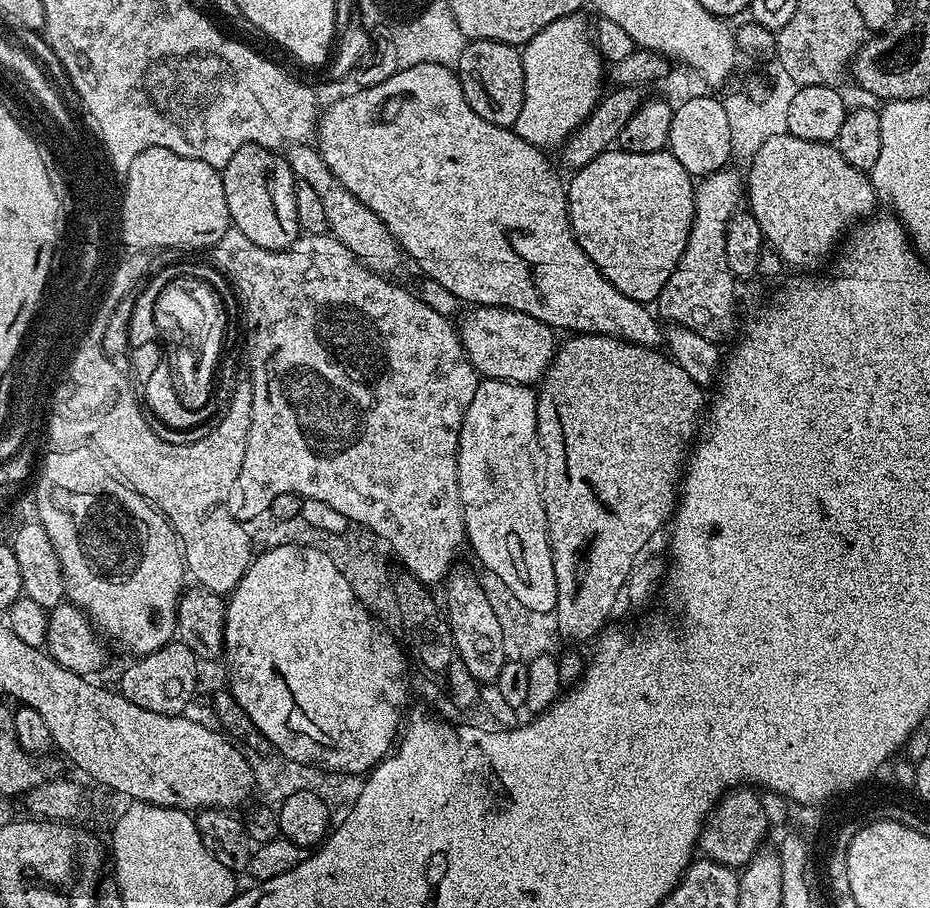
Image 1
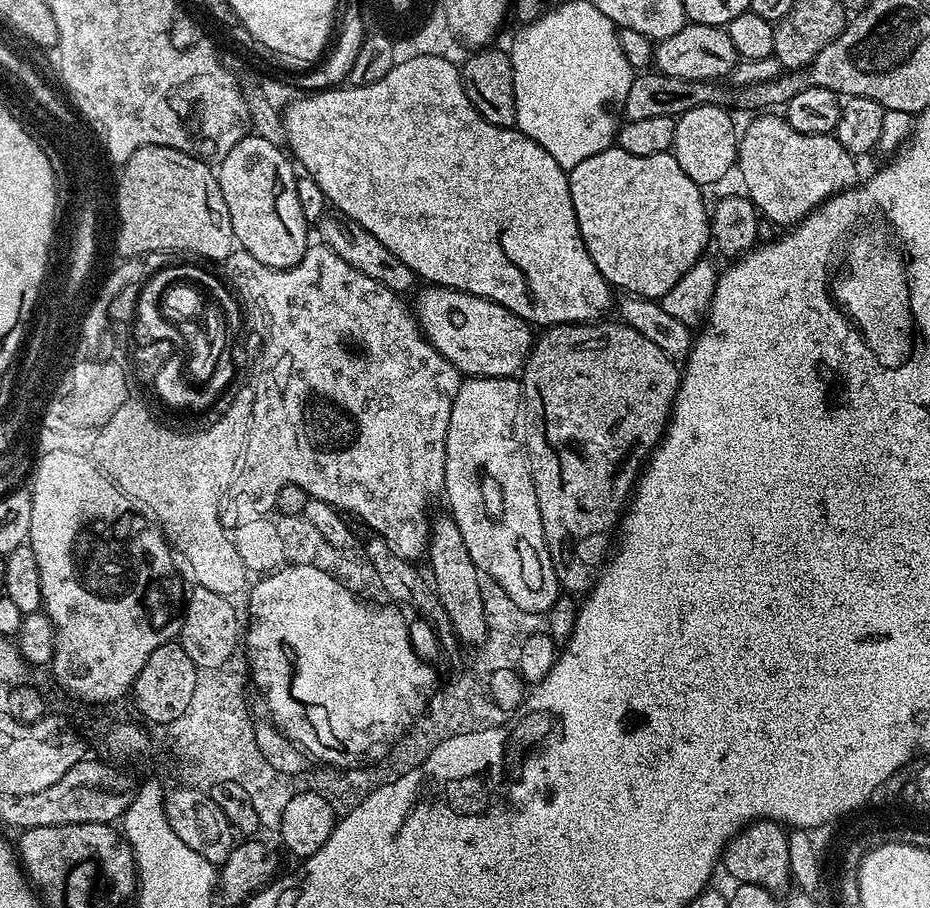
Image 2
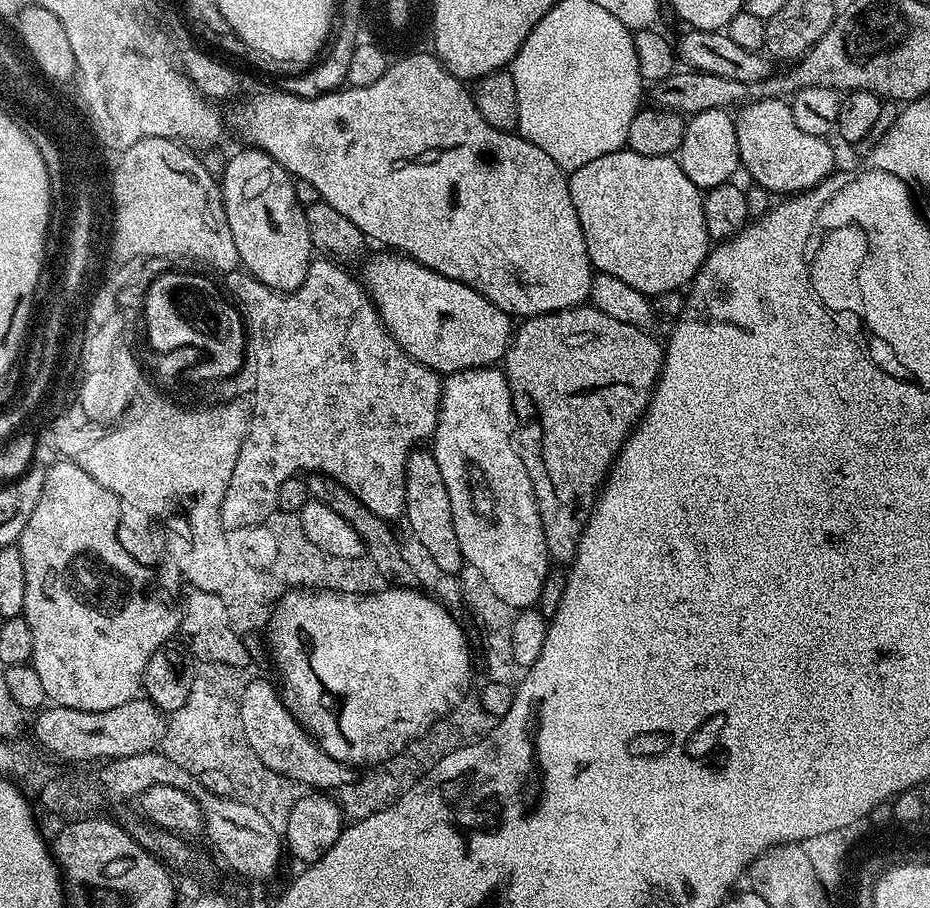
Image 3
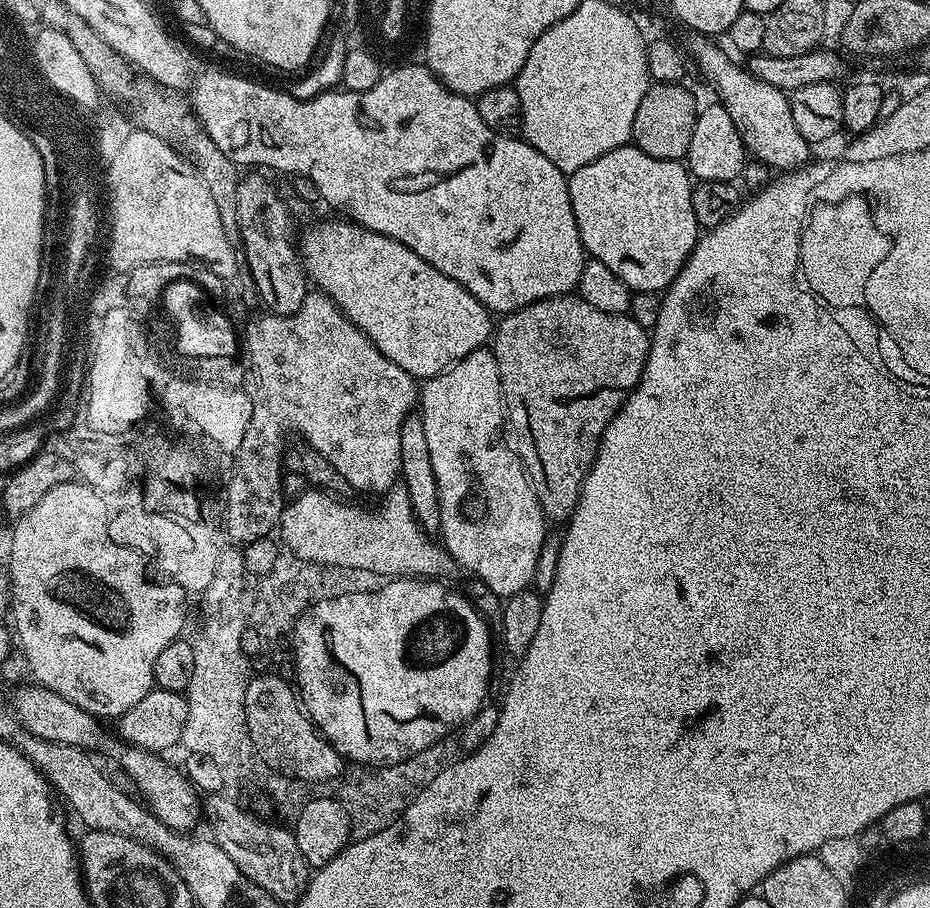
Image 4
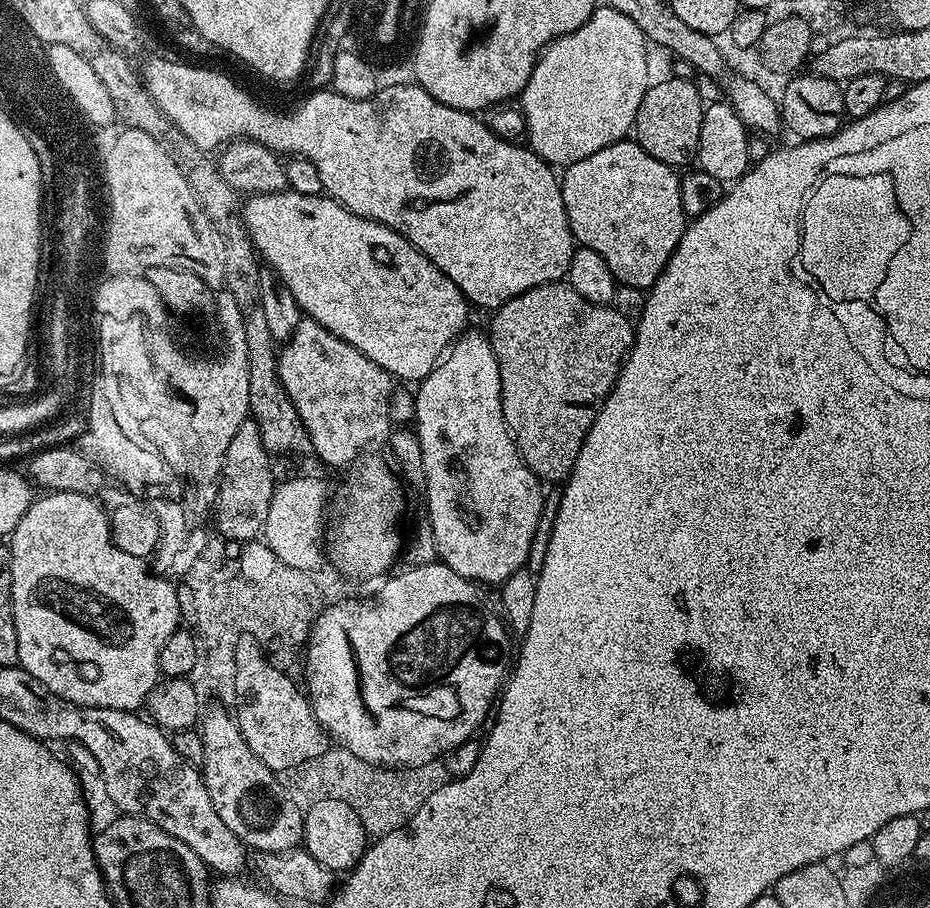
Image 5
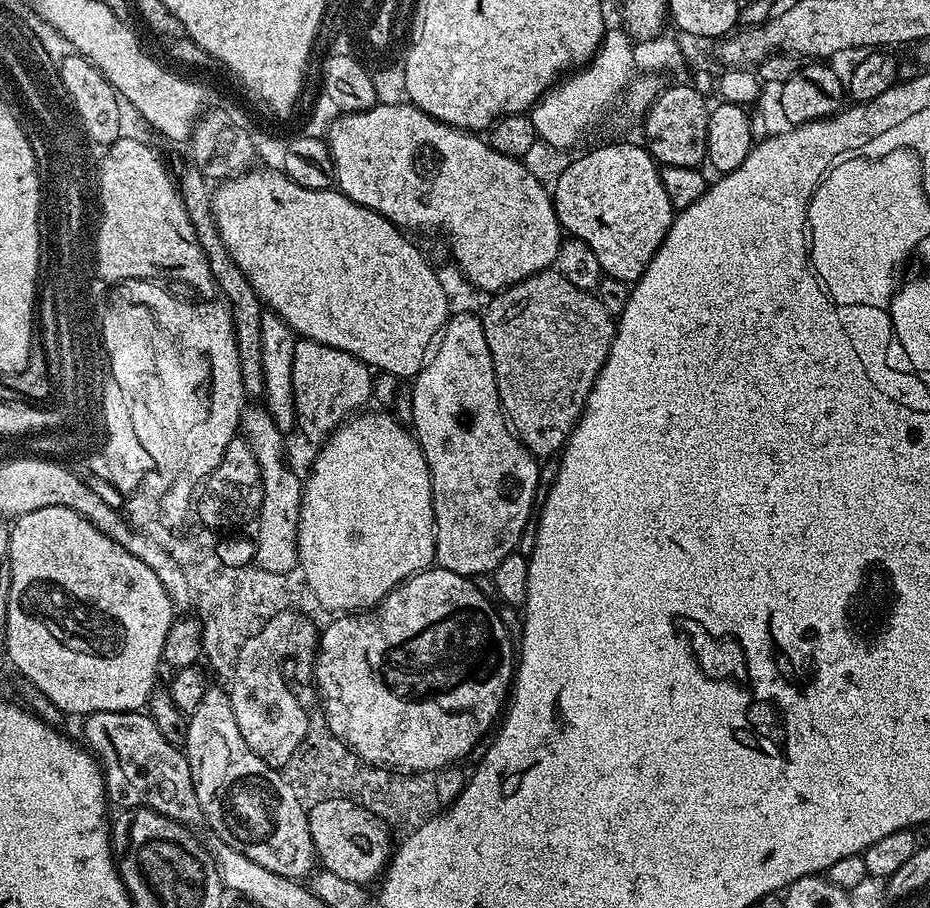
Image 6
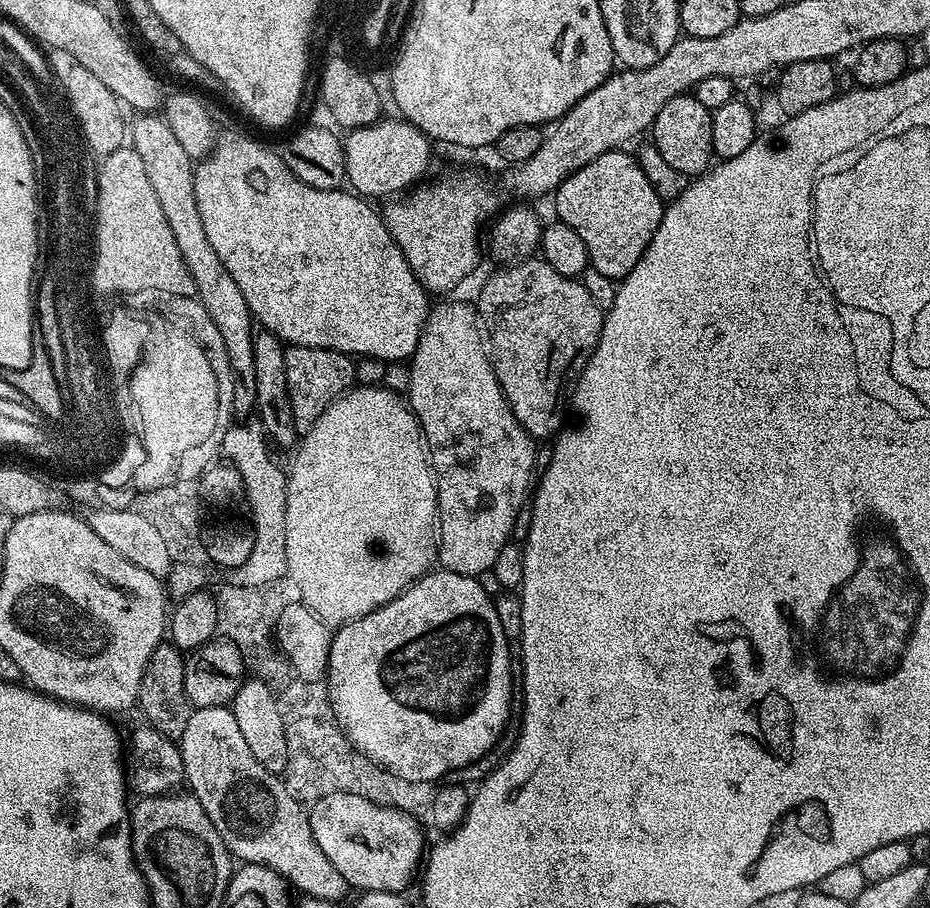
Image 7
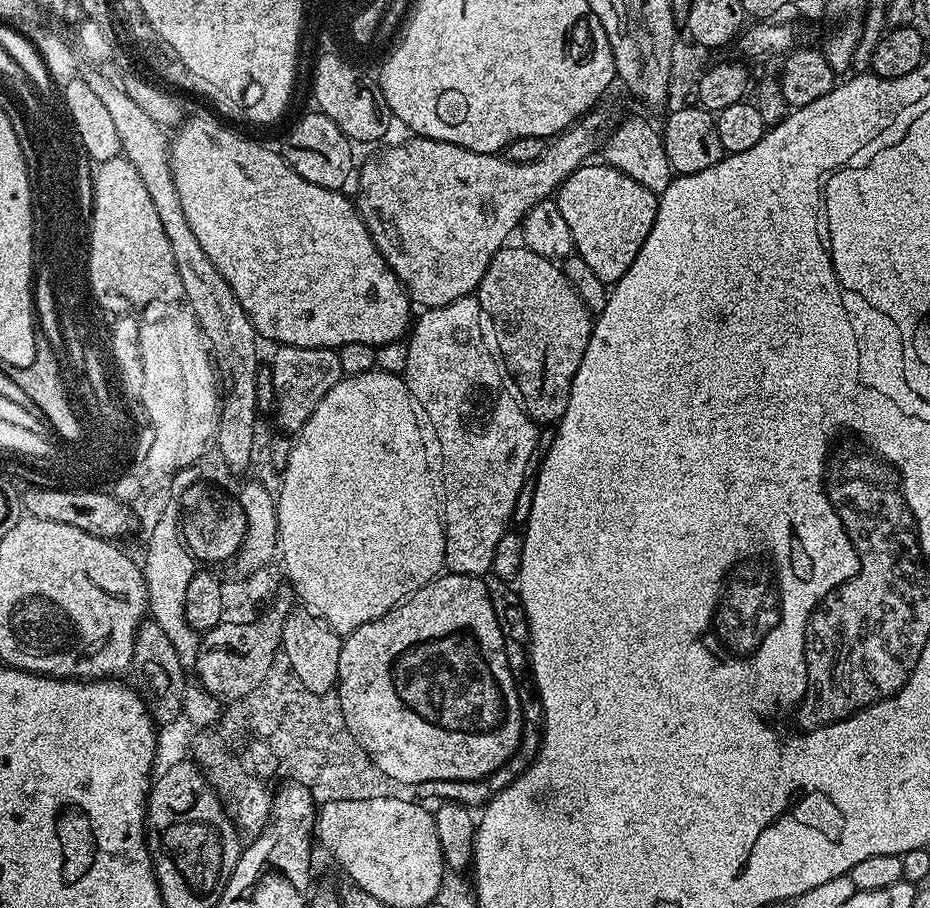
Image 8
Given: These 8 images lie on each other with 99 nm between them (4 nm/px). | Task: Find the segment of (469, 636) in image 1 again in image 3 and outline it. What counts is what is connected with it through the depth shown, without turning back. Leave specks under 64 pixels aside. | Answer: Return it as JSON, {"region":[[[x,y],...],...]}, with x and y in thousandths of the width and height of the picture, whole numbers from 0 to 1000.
{"region":[[[449,491],[438,504],[434,519],[434,573],[439,575],[448,597],[460,610],[466,621],[480,632],[491,633],[499,623],[499,612],[488,585],[488,570],[485,565],[484,546],[480,543],[480,533],[463,494]]]}

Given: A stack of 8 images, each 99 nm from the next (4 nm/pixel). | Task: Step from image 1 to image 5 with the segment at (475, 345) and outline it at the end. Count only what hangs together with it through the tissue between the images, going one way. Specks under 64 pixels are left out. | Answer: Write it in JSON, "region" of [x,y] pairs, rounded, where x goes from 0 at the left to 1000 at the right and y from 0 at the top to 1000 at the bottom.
{"region":[[[313,209],[280,215],[271,214],[261,221],[260,237],[262,249],[267,253],[267,261],[271,264],[274,281],[291,296],[308,319],[316,326],[324,345],[330,351],[351,359],[351,363],[355,363],[360,370],[368,372],[368,377],[376,377],[376,381],[381,381],[381,385],[394,390],[394,394],[398,394],[398,399],[406,399],[406,403],[411,403],[411,407],[418,410],[427,420],[441,421],[437,419],[444,419],[444,421],[451,421],[459,416],[469,406],[470,401],[473,400],[482,384],[499,369],[504,360],[503,343],[505,343],[505,336],[503,331],[499,329],[499,325],[492,319],[492,315],[488,315],[488,311],[484,311],[484,306],[480,306],[480,302],[475,302],[475,297],[471,297],[471,293],[463,291],[456,279],[451,278],[432,258],[428,258],[422,251],[416,251],[413,247],[408,247],[401,242],[391,242],[374,229],[368,228],[362,220],[358,220],[352,214],[334,216],[333,214],[320,214]]]}

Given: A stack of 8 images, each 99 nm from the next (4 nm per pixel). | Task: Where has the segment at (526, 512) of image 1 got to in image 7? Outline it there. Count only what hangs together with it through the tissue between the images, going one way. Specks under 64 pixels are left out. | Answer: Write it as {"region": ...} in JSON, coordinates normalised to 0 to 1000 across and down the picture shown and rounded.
{"region":[[[486,330],[483,335],[473,335],[460,345],[460,352],[452,369],[449,381],[445,385],[441,398],[441,425],[437,433],[441,448],[452,461],[454,474],[460,483],[460,494],[465,497],[465,513],[469,517],[469,562],[471,565],[471,621],[474,627],[515,637],[519,630],[526,629],[531,623],[531,615],[551,595],[553,575],[557,570],[557,562],[561,562],[569,554],[570,543],[574,537],[574,521],[577,519],[576,509],[577,490],[573,481],[557,465],[557,460],[548,452],[542,432],[538,428],[535,416],[529,406],[529,393],[526,380],[523,378],[522,367],[518,365],[518,354],[513,336],[502,335],[499,330]]]}

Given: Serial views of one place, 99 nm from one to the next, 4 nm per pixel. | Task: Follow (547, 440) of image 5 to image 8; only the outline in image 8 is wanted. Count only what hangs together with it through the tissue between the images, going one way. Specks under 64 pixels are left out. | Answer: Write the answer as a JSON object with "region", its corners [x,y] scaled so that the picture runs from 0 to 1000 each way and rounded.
{"region":[[[551,272],[537,273],[531,280],[510,325],[516,334],[517,345],[527,358],[528,373],[529,370],[533,373],[532,387],[548,419],[551,413],[549,422],[553,424],[554,435],[563,446],[563,453],[577,468],[594,469],[601,465],[604,456],[609,456],[609,447],[613,443],[613,425],[617,412],[622,412],[622,403],[626,403],[626,394],[634,377],[639,348],[628,336],[626,328],[622,328],[617,315],[613,315],[601,290],[583,284],[566,272]]]}

